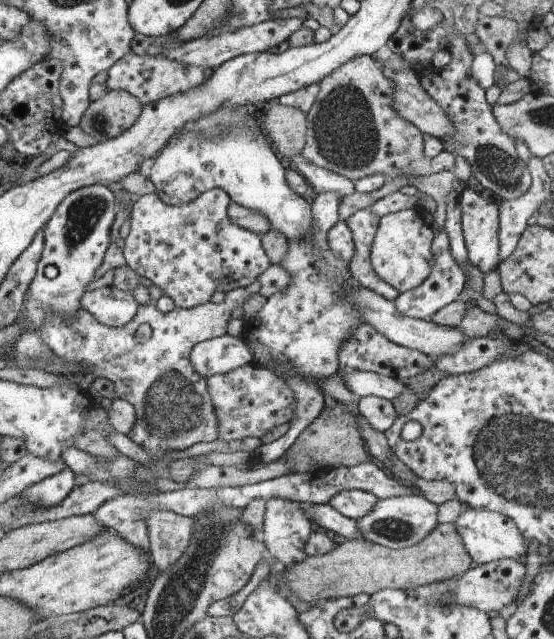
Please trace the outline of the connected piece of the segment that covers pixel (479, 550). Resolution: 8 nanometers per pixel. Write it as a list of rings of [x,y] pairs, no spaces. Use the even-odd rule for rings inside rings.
[[[472,508],[461,513],[454,525],[461,535],[466,551],[477,564],[482,565],[501,559],[519,560],[523,554],[527,553],[526,538],[521,534],[514,520],[503,513]]]

